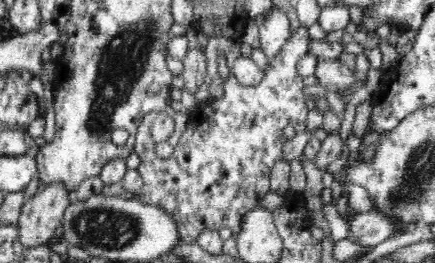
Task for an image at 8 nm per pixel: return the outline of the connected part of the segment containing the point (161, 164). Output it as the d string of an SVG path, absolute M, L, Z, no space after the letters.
M300 26L296 31L292 31L282 50L276 56L268 57L268 66L263 71L262 82L254 86L241 85L233 75L229 75L224 83L224 94L220 98L197 105L189 114L186 129L168 158L158 158L156 154L150 154L148 160L148 154L142 152L144 119L138 125L134 150L141 160L137 169L142 175L143 185L137 196L142 202L164 210L173 220L179 238L183 241L196 243L204 230L220 231L222 228L229 228L234 235L237 234L242 230L245 215L257 210L260 200L271 192L269 176L272 167L283 160L283 130L288 125L306 122L309 111L305 104L306 96L302 91L303 78L298 75L296 69L298 60L308 52L308 42L310 38L306 28Z

